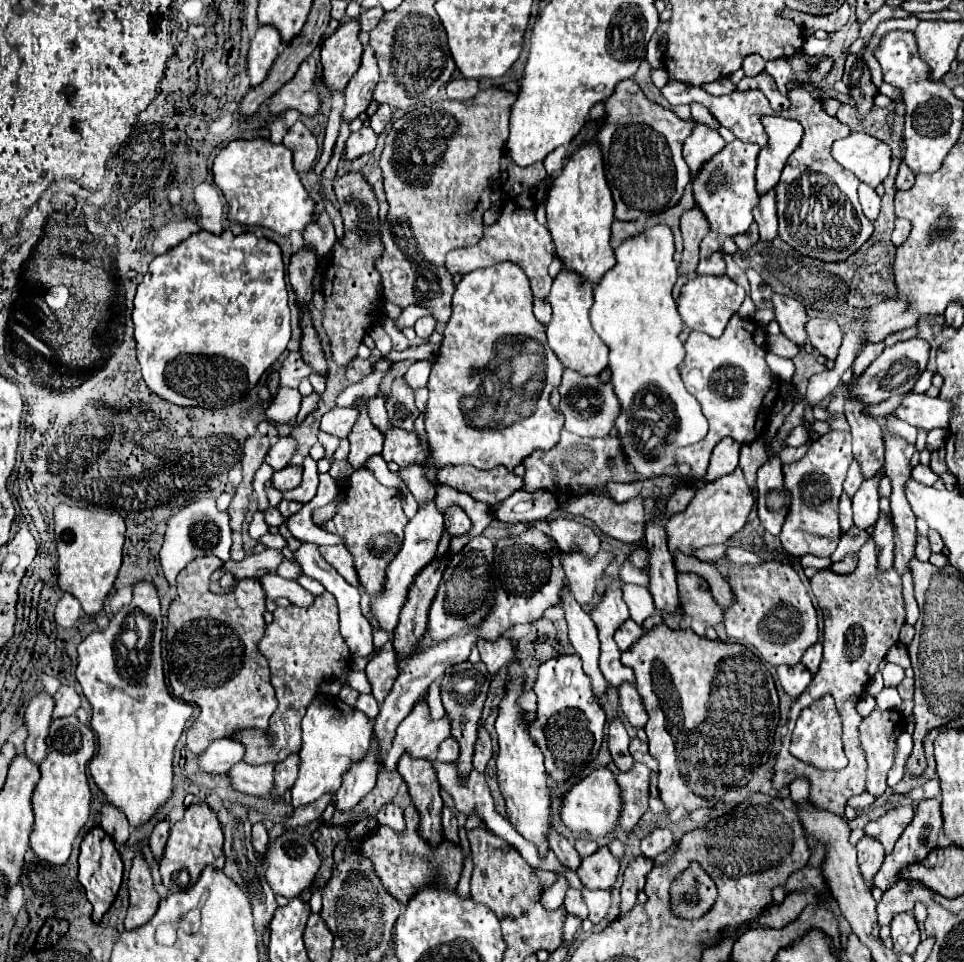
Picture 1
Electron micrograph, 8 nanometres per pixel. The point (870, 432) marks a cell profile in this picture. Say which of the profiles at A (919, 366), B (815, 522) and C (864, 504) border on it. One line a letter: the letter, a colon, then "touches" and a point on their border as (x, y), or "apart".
A: touches (858, 399)
B: touches (851, 444)
C: touches (874, 476)

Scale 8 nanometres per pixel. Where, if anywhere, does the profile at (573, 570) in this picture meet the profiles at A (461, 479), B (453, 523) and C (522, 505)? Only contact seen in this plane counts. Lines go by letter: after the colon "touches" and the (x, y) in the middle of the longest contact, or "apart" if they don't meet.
A: apart
B: apart
C: apart

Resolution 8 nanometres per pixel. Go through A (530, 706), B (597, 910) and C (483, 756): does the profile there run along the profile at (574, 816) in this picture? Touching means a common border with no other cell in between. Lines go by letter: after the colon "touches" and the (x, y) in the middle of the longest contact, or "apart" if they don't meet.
A: apart
B: apart
C: apart

